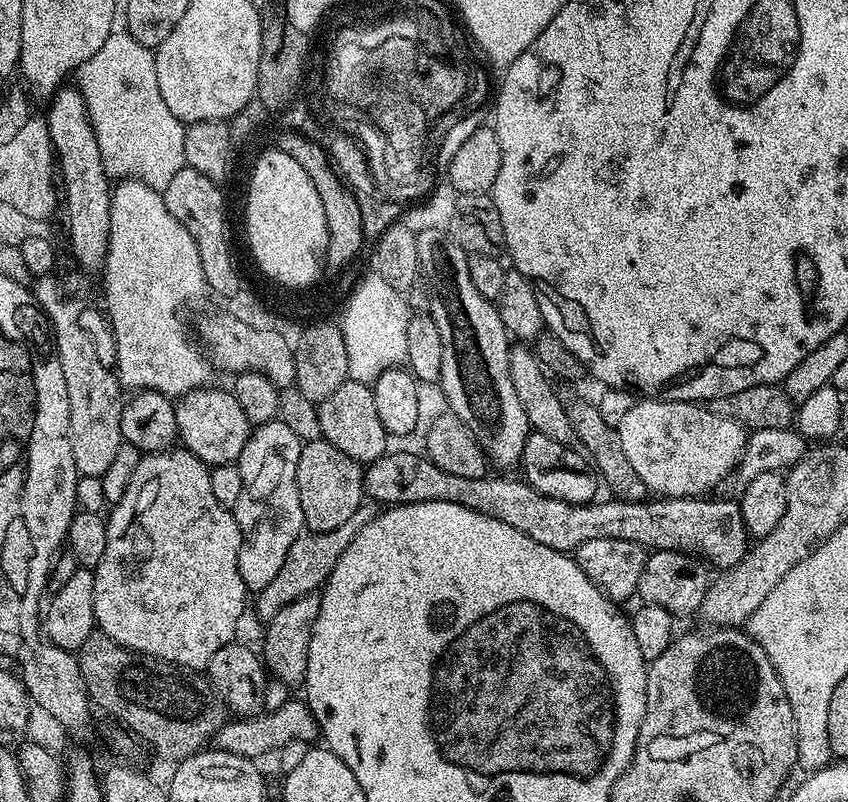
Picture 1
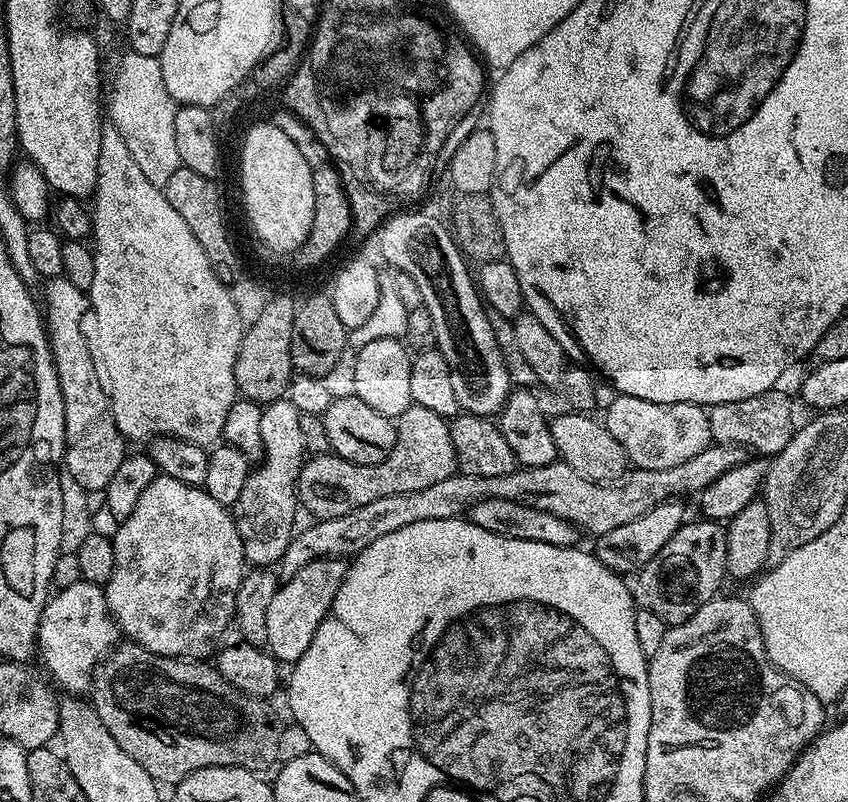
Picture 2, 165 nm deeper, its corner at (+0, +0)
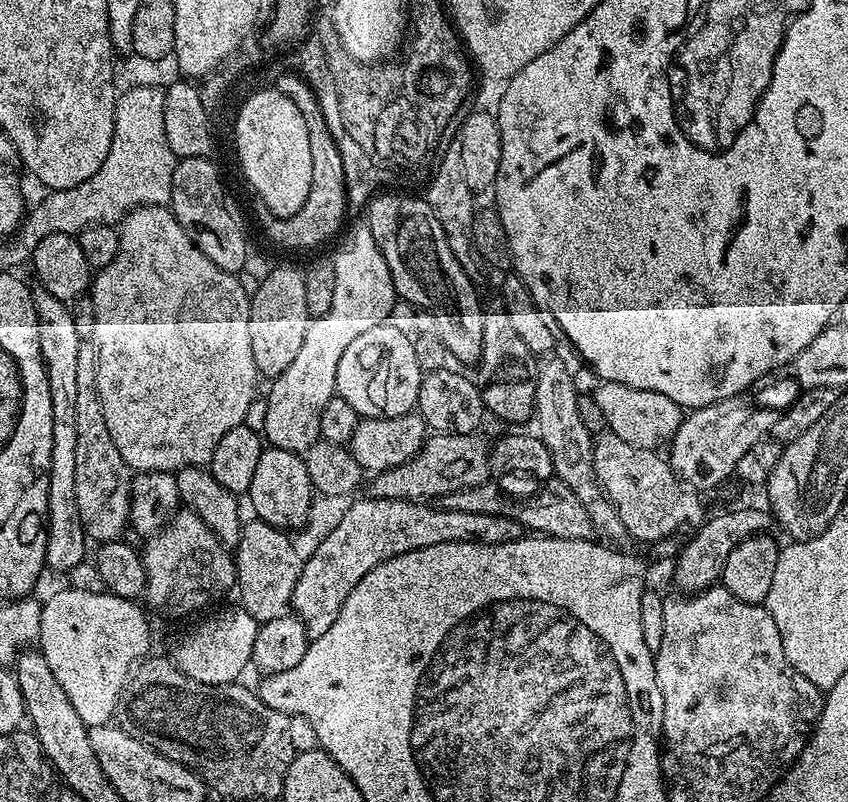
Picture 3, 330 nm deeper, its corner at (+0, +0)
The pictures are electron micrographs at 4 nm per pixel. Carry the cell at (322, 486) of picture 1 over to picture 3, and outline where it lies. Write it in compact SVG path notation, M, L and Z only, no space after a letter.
M437 432L425 439L420 452L410 458L410 462L377 472L371 479L367 492L369 497L432 502L451 492L489 483L490 444L480 434Z

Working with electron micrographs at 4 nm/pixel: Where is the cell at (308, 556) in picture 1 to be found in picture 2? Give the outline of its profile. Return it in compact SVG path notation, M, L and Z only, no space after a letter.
M713 442L706 450L702 450L702 454L678 466L670 466L666 470L636 468L623 482L591 480L563 462L543 464L537 468L520 466L515 472L498 478L482 478L457 471L450 478L442 478L442 482L434 482L434 486L426 486L426 490L386 494L386 498L374 498L374 502L366 502L366 506L350 510L350 514L329 520L316 520L309 528L301 527L286 546L286 554L282 554L278 572L284 580L289 580L294 578L294 574L298 574L298 570L302 570L302 566L306 566L306 562L321 560L324 556L351 558L370 546L370 542L382 538L382 534L402 530L402 526L414 526L414 522L459 517L467 513L472 505L486 498L506 498L534 506L538 510L546 510L546 514L566 518L566 522L573 524L581 533L592 532L593 537L598 537L625 522L634 522L634 518L642 518L642 514L654 510L654 506L662 502L684 498L687 492L703 492L716 478L722 478L722 474L734 470L745 459L745 449L740 445Z

